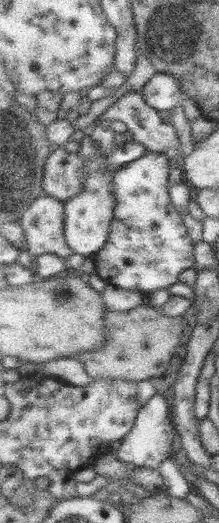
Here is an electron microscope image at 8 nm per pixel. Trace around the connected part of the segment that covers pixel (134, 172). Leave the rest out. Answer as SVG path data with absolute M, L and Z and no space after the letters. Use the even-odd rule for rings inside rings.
M149 152L144 158L131 162L119 169L116 177L116 192L119 205L115 210L116 220L107 246L93 256L97 274L105 285L115 285L127 290L153 293L163 288L170 289L181 280L185 271L195 267L197 255L195 240L190 236L188 227L179 207L170 194L173 162L165 153Z

